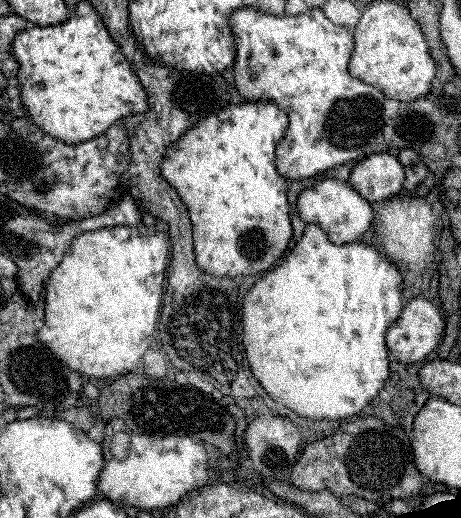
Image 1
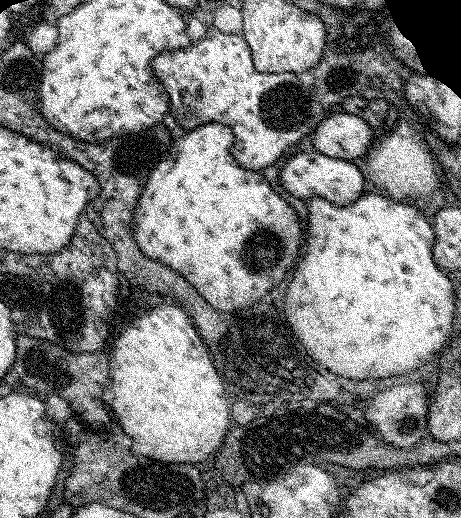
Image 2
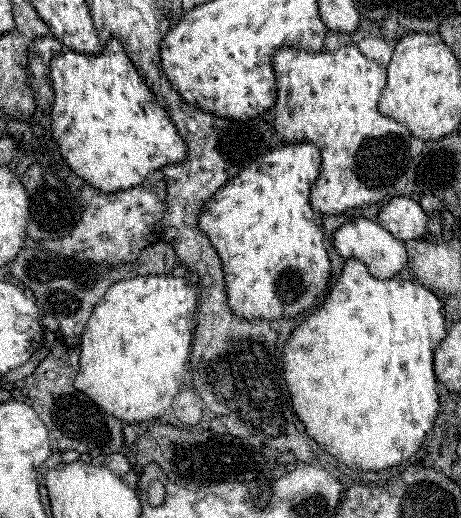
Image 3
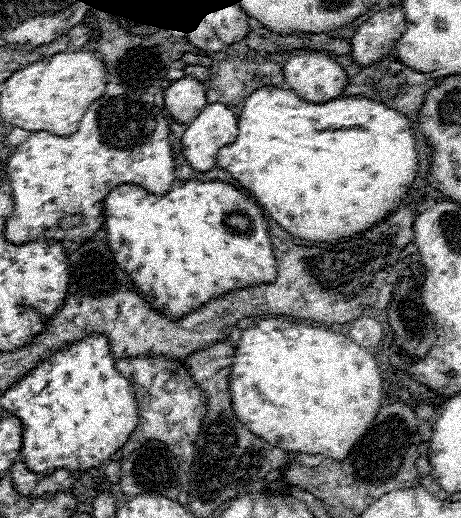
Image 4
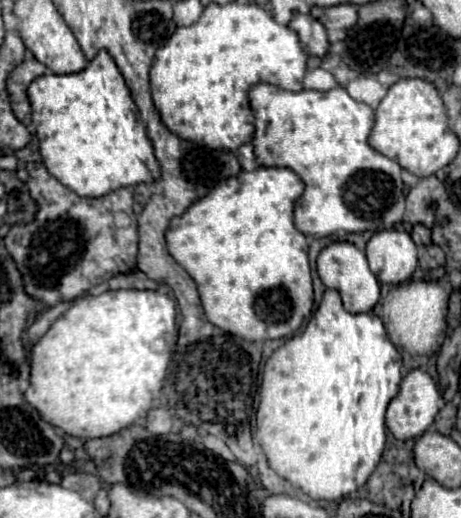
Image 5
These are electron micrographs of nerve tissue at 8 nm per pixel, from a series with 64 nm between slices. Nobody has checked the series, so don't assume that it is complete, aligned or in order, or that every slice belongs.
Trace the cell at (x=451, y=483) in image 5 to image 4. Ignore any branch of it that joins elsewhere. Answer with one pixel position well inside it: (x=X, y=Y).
(x=376, y=38)

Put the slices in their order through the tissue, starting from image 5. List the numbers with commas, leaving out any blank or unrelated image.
5, 2, 1, 3, 4

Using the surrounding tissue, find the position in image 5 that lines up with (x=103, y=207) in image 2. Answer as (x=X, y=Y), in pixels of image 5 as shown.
(x=154, y=197)

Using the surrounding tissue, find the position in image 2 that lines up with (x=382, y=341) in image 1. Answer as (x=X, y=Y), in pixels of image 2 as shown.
(x=433, y=262)

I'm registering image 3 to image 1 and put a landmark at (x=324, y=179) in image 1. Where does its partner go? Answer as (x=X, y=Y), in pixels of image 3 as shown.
(x=355, y=215)

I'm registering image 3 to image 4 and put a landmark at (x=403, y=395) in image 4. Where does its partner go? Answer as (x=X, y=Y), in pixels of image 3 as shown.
(x=131, y=445)

